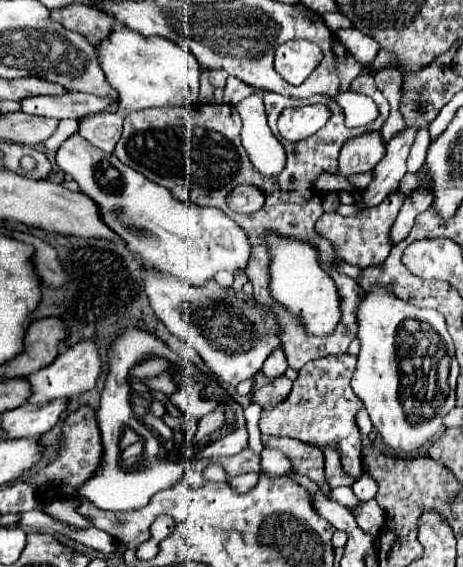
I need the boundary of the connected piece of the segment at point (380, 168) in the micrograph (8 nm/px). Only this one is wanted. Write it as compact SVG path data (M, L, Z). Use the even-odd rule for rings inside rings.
M407 126L401 134L393 136L387 142L387 154L373 170L373 182L361 192L362 201L358 203L361 209L380 204L399 188L399 182L407 172L407 156L415 142L415 136L417 128Z

